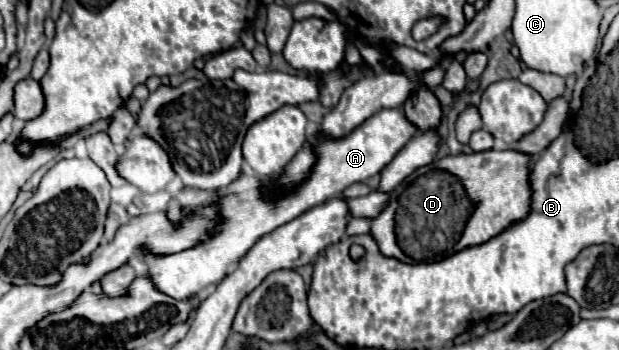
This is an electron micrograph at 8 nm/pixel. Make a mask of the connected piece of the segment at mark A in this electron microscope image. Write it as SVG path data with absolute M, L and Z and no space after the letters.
M401 107L395 109L381 109L373 117L369 117L361 127L357 127L351 135L343 137L341 141L319 141L315 145L317 151L317 163L311 171L309 181L305 181L295 193L279 199L279 201L265 201L263 199L263 181L261 177L241 175L237 181L233 181L227 189L221 189L221 215L223 223L219 225L217 235L213 235L207 243L181 251L177 255L167 257L153 257L145 255L143 259L149 265L149 275L155 283L155 287L175 299L187 299L191 295L197 295L203 289L215 287L229 271L231 263L237 263L265 233L271 233L279 225L289 223L291 219L299 217L307 209L325 203L327 199L339 197L341 191L353 183L365 181L377 173L403 149L403 145L417 133L419 129L403 115Z

